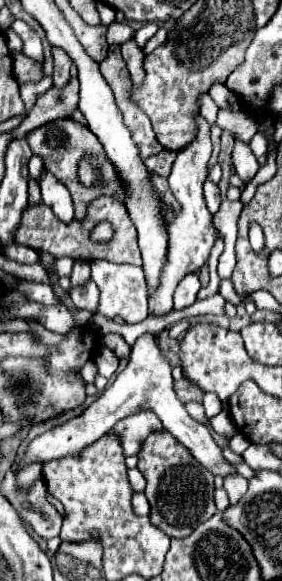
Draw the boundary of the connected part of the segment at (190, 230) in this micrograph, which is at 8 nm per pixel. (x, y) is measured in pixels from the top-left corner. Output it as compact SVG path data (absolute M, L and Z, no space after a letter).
M198 114L198 138L194 138L186 148L182 148L172 164L172 172L168 176L170 190L176 196L176 200L182 204L182 212L170 222L168 226L168 256L164 265L157 291L149 298L149 312L152 316L164 316L173 309L174 290L182 278L191 272L199 271L210 256L210 248L214 244L216 228L212 224L212 214L206 208L204 196L202 196L202 184L208 174L208 160L212 154L210 144L210 124L206 118Z

